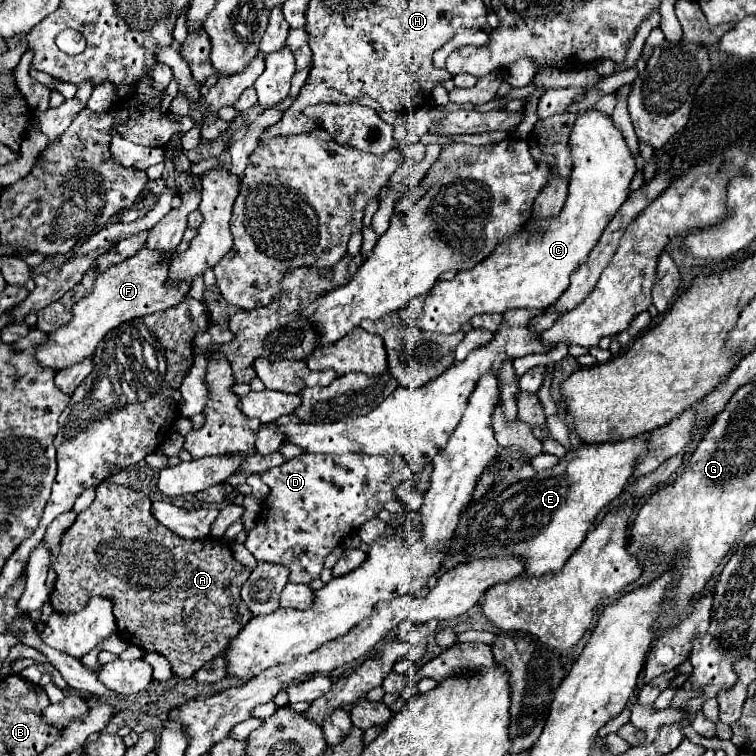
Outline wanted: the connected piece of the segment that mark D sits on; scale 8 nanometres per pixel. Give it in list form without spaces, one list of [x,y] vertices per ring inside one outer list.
[[[302,454],[284,464],[260,472],[270,494],[264,500],[262,514],[244,546],[256,560],[276,562],[290,570],[290,582],[308,584],[320,576],[324,558],[340,540],[358,530],[366,520],[378,514],[386,502],[398,500],[392,486],[412,476],[408,464],[396,454],[358,454],[344,456]]]

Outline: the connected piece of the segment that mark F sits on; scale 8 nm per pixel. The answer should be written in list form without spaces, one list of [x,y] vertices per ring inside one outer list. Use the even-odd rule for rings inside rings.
[[[144,246],[134,256],[126,258],[124,262],[114,264],[106,272],[98,274],[90,294],[84,296],[72,308],[72,320],[68,324],[60,326],[58,330],[50,332],[48,338],[38,346],[38,350],[34,354],[36,362],[42,368],[50,368],[56,372],[70,368],[86,358],[92,358],[98,342],[110,330],[114,330],[118,324],[180,304],[184,300],[184,296],[188,296],[192,282],[186,280],[186,282],[180,282],[180,284],[170,286],[170,288],[166,286],[168,268],[170,268],[172,258],[174,258],[174,254],[166,254],[162,250]],[[182,290],[184,290],[184,296],[182,296]]]

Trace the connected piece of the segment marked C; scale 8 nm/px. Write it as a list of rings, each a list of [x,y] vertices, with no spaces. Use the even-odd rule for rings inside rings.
[[[596,108],[582,110],[578,114],[578,120],[574,124],[572,136],[570,136],[570,146],[572,146],[572,156],[574,156],[574,166],[572,166],[572,176],[570,176],[570,190],[566,204],[556,218],[548,220],[536,220],[534,232],[528,232],[526,226],[520,228],[512,236],[512,240],[504,240],[498,244],[498,248],[484,258],[480,264],[476,264],[472,270],[460,270],[452,280],[448,282],[438,282],[430,296],[426,298],[424,304],[424,314],[418,320],[420,330],[430,330],[430,332],[442,332],[442,334],[452,334],[458,332],[462,324],[470,322],[472,316],[476,314],[502,314],[510,308],[540,308],[546,310],[556,304],[556,300],[562,296],[562,292],[570,286],[570,276],[576,272],[580,264],[584,264],[592,252],[592,248],[598,244],[604,228],[612,220],[612,216],[618,212],[618,208],[624,204],[628,198],[628,188],[630,182],[636,174],[636,162],[630,152],[630,148],[624,142],[622,132],[614,126],[614,122],[598,112]]]

